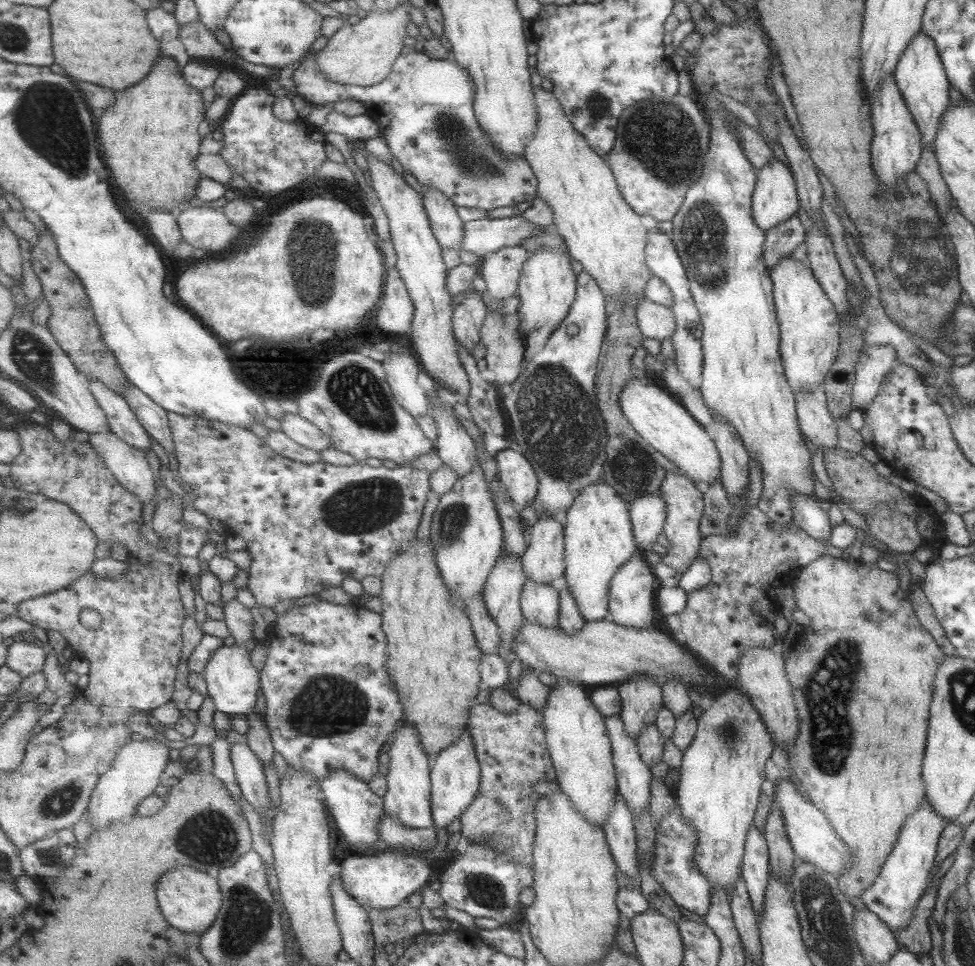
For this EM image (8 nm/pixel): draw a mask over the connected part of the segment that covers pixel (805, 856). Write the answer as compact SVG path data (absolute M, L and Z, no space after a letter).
M778 778L775 781L775 792L776 796L773 796L775 806L783 812L786 832L796 858L816 865L835 877L843 875L853 858L846 843L829 823L828 817L816 805L808 802L796 785L788 779Z

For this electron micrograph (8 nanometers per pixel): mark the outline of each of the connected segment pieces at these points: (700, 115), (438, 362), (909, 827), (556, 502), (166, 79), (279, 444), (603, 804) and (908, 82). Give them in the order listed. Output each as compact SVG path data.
M676 94L672 98L634 102L622 114L616 131L616 145L603 158L613 168L625 201L640 215L650 215L658 221L672 220L689 187L701 178L709 151L711 126L699 105L698 96Z
M366 153L366 156L372 172L372 187L390 220L391 244L398 251L398 267L417 308L413 322L414 333L411 334L415 351L419 354L424 369L428 370L439 384L457 394L460 402L469 406L473 382L462 360L461 346L455 334L457 306L454 306L454 295L449 285L451 268L447 266L445 248L435 233L425 198L414 186L410 186L405 178L399 176L392 165L370 153Z
M924 797L922 806L911 814L902 827L898 840L882 865L878 878L860 896L866 908L876 914L888 928L891 928L892 932L907 926L907 923L913 919L918 901L929 885L940 835L944 827L950 823L935 812L929 804L928 799Z
M584 270L579 275L579 293L569 318L552 334L547 345L526 363L523 375L513 383L513 392L504 398L516 439L541 475L541 493L530 507L539 518L544 514L552 514L565 519L581 492L602 479L608 463L608 427L604 424L604 415L600 414L599 400L596 400L596 374L599 373L596 364L602 350L604 332L607 332L606 322L609 322L606 301L604 290L598 286L597 279Z
M162 54L149 78L128 92L122 92L118 96L118 104L98 121L99 134L104 142L105 161L113 170L118 186L128 196L132 208L136 208L138 215L143 215L146 220L153 210L174 212L182 204L189 207L188 202L198 197L198 187L204 178L197 165L198 157L204 151L204 137L200 134L200 128L208 110L202 91L190 85L184 70L179 71L178 60Z
M271 430L265 437L266 442L280 454L293 458L295 461L316 464L323 461L323 452L304 446L294 440L286 431Z
M562 681L554 686L548 706L544 712L549 729L550 750L558 771L556 781L578 810L593 822L604 826L613 809L614 799L620 794L617 769L613 763L613 745L609 737L605 717L592 701L590 692L583 684Z
M922 31L916 35L904 54L902 54L902 57L900 57L894 79L896 79L896 85L898 85L904 101L906 101L908 110L914 117L921 134L923 146L925 144L925 146L934 149L935 138L942 123L942 117L948 111L951 101L950 82L946 77L946 70L942 65L938 48L932 38L926 36Z

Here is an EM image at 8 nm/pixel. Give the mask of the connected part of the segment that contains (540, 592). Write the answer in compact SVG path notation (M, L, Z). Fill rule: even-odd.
M529 578L522 595L525 617L549 628L561 626L562 596L552 584L538 583Z

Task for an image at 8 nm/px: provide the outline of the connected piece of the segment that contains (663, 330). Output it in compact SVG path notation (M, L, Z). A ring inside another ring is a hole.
M645 299L636 310L639 329L645 338L663 341L672 336L676 328L676 318L671 308Z

